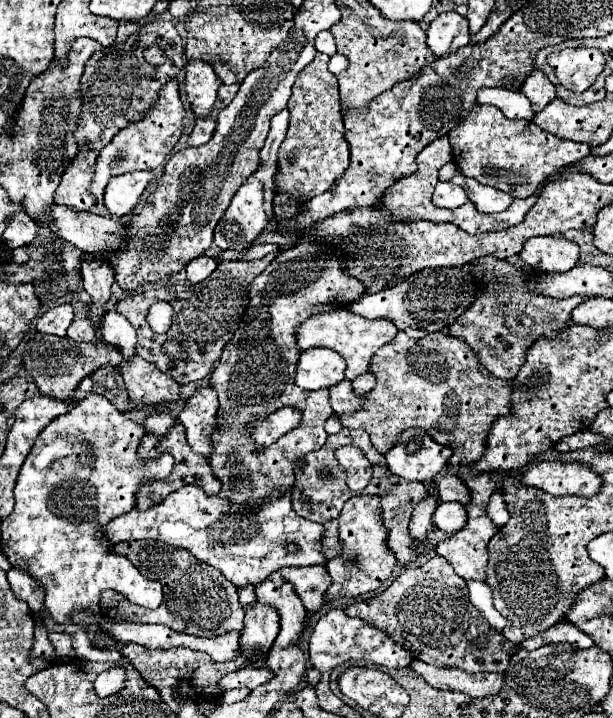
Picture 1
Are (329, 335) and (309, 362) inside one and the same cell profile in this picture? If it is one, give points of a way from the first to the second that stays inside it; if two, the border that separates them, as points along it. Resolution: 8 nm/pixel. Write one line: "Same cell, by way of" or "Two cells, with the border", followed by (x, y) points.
Two cells, with the border (301, 351), (322, 347), (337, 352), (337, 355), (342, 356), (347, 364), (345, 379)

